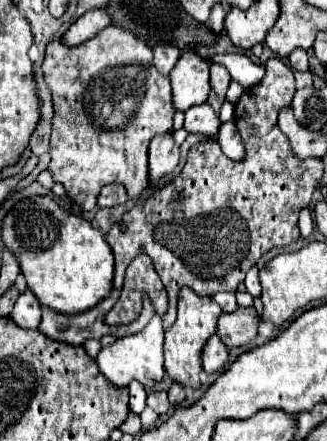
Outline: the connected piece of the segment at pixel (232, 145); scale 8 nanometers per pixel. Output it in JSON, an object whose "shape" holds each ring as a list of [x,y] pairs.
{"shape":[[[234,120],[222,122],[216,140],[218,140],[218,144],[222,146],[222,152],[224,152],[228,158],[232,158],[232,160],[242,160],[242,158],[244,158],[242,138],[240,138],[240,132],[238,132]]]}

